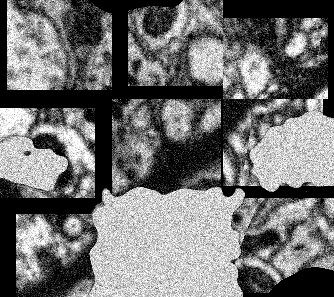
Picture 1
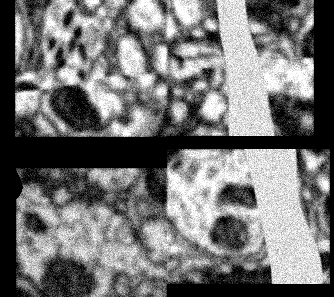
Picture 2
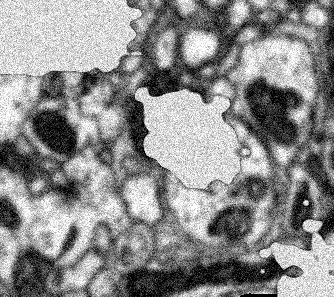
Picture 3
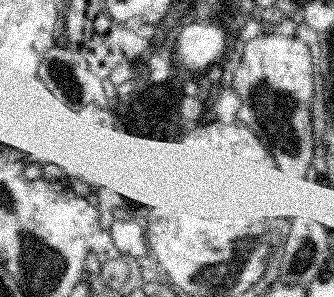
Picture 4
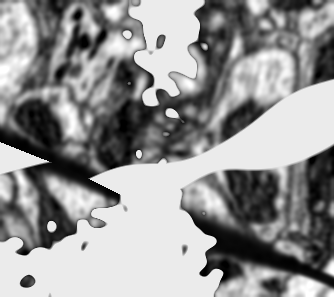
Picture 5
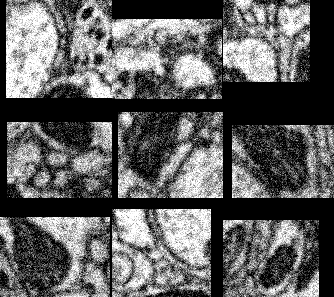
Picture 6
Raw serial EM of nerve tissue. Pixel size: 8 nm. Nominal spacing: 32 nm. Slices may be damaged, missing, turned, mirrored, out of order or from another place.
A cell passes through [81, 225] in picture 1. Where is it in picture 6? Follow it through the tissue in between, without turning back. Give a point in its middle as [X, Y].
[43, 179]

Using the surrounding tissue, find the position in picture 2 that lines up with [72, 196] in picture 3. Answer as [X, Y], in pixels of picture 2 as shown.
[96, 203]

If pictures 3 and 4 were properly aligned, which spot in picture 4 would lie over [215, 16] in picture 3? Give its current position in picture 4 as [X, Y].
[220, 10]

